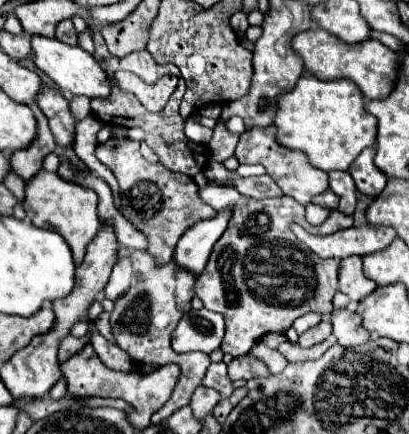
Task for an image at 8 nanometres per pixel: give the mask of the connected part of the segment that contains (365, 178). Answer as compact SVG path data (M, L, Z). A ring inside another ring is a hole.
M366 148L356 160L354 160L354 164L348 168L348 172L350 172L350 176L352 176L352 180L354 180L354 184L356 184L356 188L362 192L362 194L366 194L366 196L370 196L370 198L376 198L382 190L384 190L384 186L386 186L386 182L388 182L388 178L376 168L376 164L374 164L374 148Z

